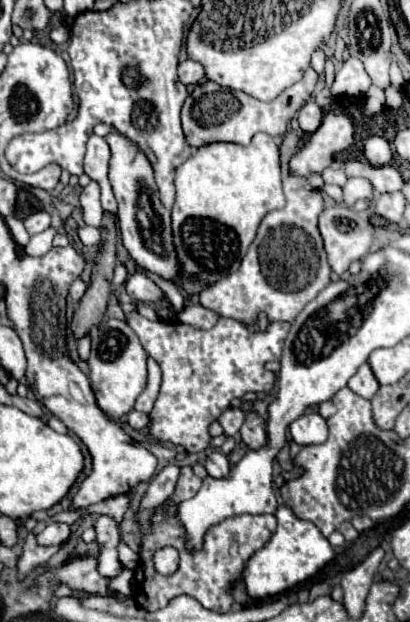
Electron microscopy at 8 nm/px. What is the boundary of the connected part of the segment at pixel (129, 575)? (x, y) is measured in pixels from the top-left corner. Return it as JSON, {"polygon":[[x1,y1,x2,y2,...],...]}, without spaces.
{"polygon":[[123,568,121,574,110,582,109,590,119,592,126,596,132,595,133,576,134,572,132,570]]}

